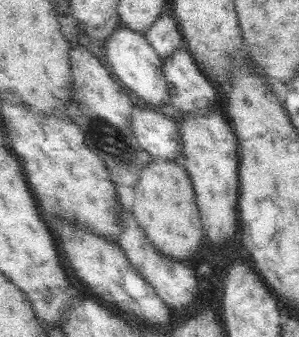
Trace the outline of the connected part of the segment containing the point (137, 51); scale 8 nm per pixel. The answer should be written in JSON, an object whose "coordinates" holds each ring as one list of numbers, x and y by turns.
{"coordinates":[[126,23,117,29,117,32,109,39,105,46,109,64,115,77,123,81,126,86,132,89,146,104,159,106,167,104,172,100,172,91,164,69,165,60,157,52,156,47,148,39,147,34,133,30]]}

